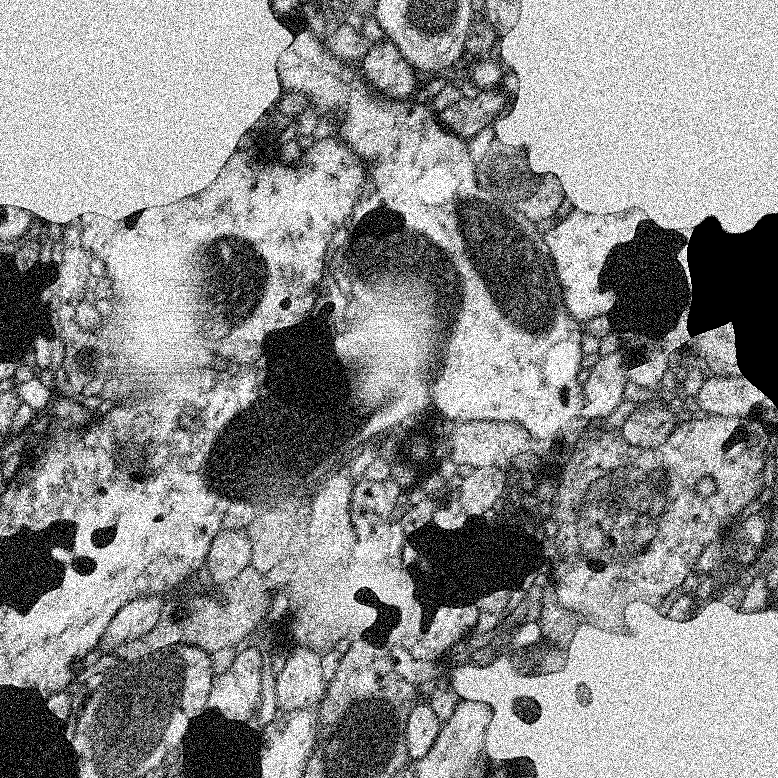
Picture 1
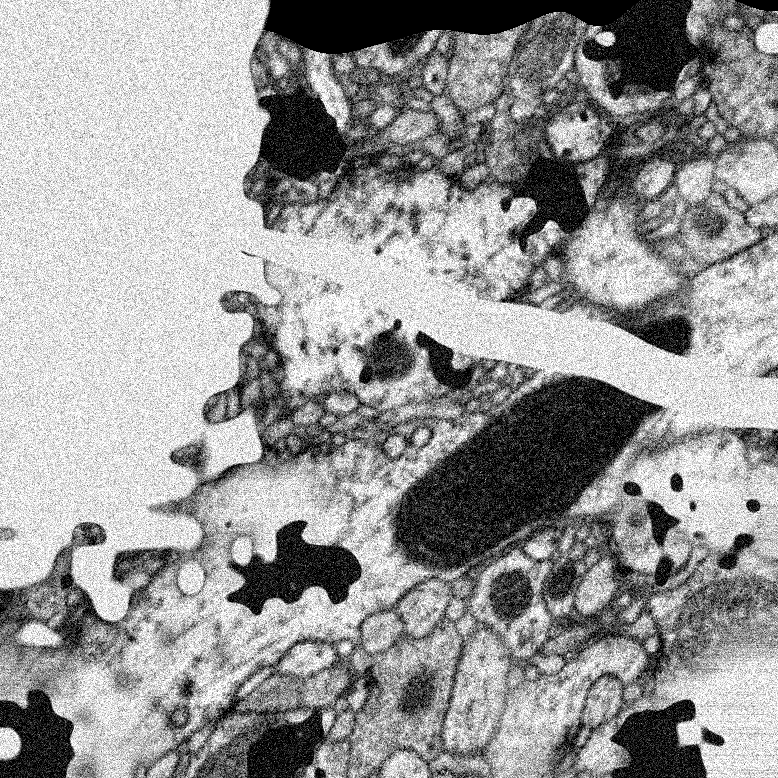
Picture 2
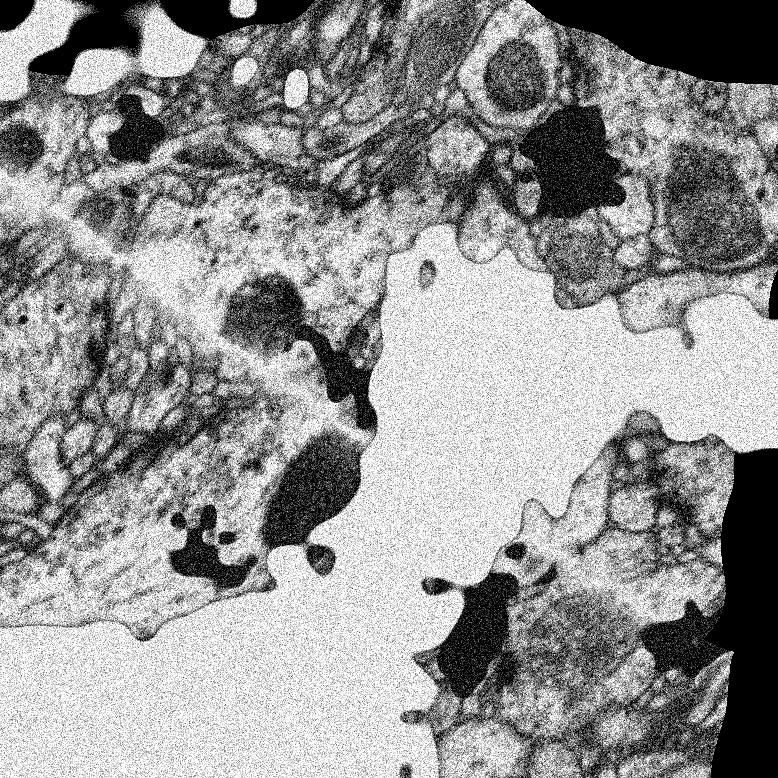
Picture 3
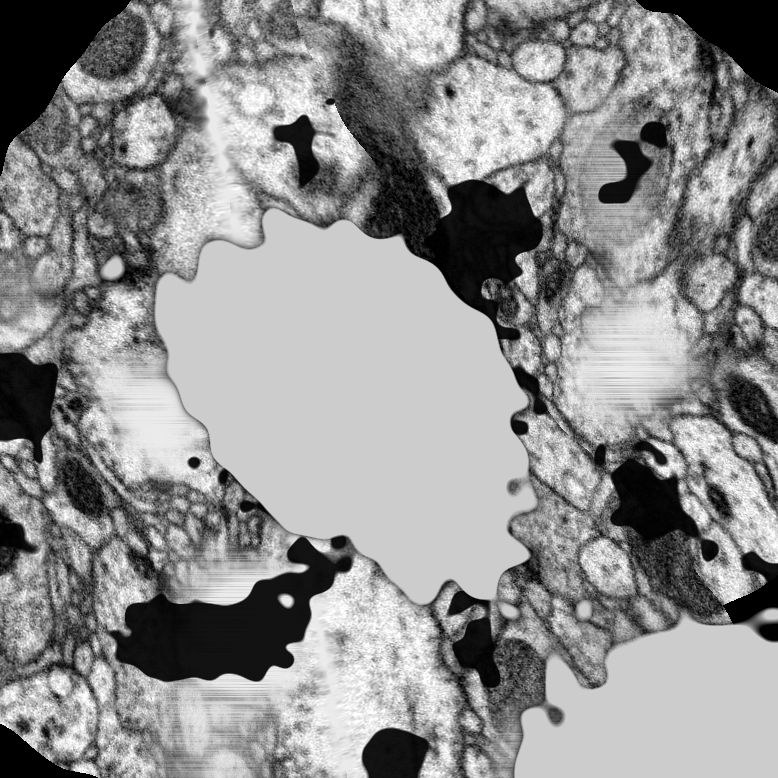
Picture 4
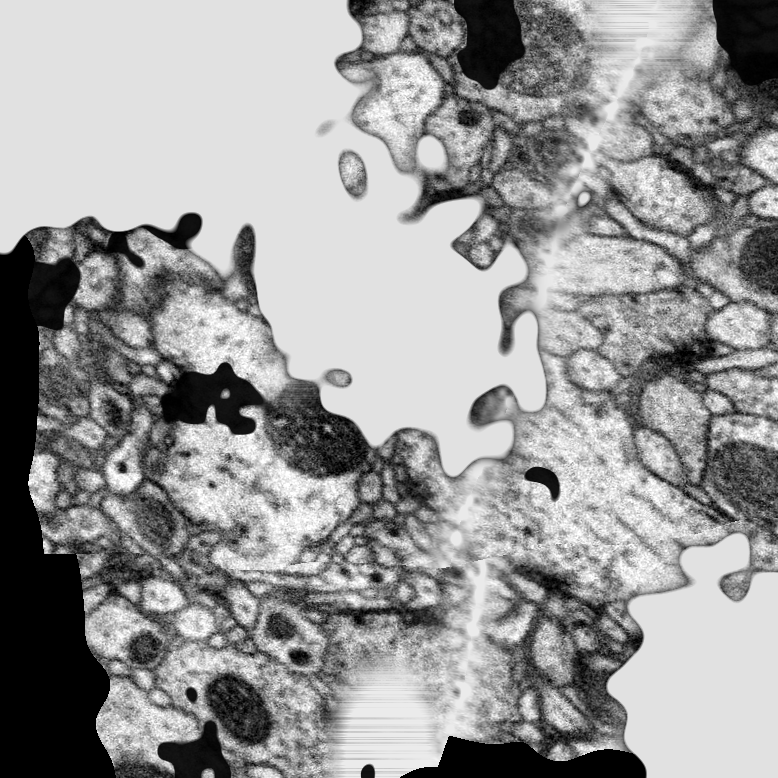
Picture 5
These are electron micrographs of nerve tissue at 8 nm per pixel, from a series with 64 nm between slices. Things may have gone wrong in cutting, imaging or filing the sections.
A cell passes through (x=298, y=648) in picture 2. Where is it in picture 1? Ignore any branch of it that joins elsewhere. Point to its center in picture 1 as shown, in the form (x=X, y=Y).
(x=137, y=619)

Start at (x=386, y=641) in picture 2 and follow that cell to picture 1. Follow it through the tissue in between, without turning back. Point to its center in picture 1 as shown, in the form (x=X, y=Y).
(x=231, y=552)

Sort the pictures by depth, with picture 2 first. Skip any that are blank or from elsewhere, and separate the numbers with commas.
2, 4, 3, 5, 1

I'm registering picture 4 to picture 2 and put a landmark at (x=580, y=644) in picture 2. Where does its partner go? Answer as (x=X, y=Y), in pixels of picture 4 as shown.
(x=552, y=315)

